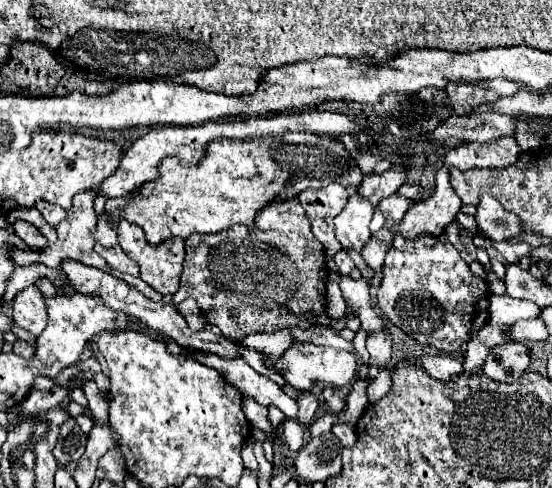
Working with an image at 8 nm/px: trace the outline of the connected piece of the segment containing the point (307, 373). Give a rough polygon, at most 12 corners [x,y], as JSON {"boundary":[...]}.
{"boundary":[[290,344],[262,364],[298,390],[348,386],[358,358],[316,344]]}

